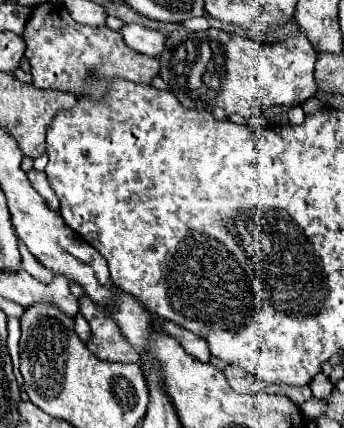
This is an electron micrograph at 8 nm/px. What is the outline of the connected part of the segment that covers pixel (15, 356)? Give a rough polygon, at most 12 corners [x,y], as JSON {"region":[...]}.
{"region":[[8,318],[8,350],[18,384],[20,374],[20,322]]}

